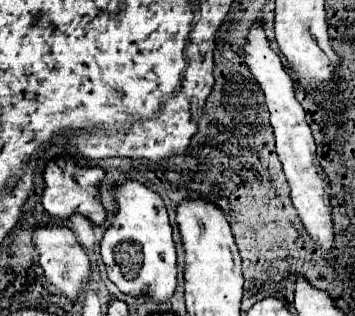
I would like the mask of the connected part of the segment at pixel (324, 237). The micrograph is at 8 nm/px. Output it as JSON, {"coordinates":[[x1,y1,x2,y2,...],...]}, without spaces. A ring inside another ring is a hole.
{"coordinates":[[256,19,246,35,244,59,246,59,246,65,252,71,254,79,260,83,260,89,264,91,266,105,270,111,270,125,276,135,276,153,284,165,292,203,298,209,300,219,302,219,306,231,310,233,310,237,324,251,330,253,332,243,334,243,334,231,332,231,332,205,330,205,328,177,316,159,316,143,314,143,312,131,304,119,304,109,298,103,298,99,294,97,294,79,282,65,280,55,270,47,270,41,262,27,262,19]]}

